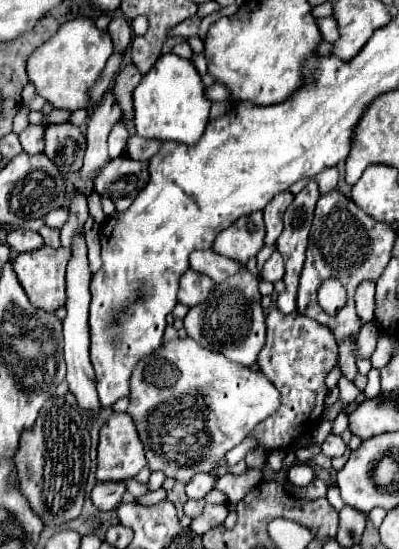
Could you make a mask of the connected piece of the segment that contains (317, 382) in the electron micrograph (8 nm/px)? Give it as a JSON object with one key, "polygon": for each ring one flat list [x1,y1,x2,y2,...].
{"polygon":[[272,308,266,316,266,344,256,362,260,372,280,392,280,406,272,416,256,424,250,436,268,452,280,450,310,434,322,420,324,398,328,392,324,378,338,362,338,344,324,324,308,320,308,316,300,316,300,312,282,314,278,308]]}

